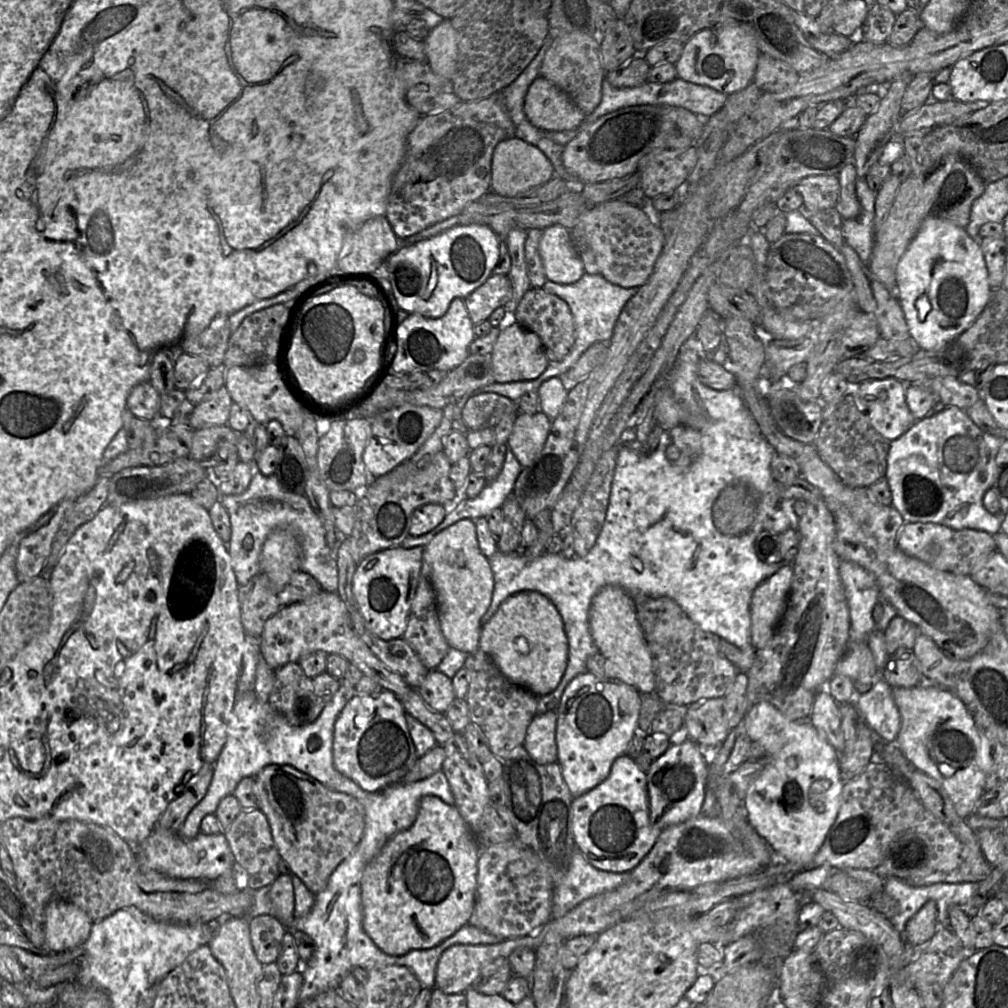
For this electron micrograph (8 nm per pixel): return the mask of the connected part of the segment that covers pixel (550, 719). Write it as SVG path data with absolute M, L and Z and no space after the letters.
M555 710L536 714L529 724L523 745L528 754L539 764L558 761L556 727Z

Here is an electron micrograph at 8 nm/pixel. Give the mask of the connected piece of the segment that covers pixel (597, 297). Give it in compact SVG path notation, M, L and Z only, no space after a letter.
M585 273L577 282L573 284L558 284L546 280L543 288L545 291L563 299L569 306L575 324L575 342L572 349L562 360L549 362L546 370L536 379L528 381L515 381L506 383L493 383L481 387L470 394L463 396L457 403L454 412L454 419L462 417L466 403L472 398L484 393L495 393L505 396L514 402L529 391L538 391L542 383L553 377L560 377L566 373L580 358L580 356L593 344L597 342L609 342L613 335L616 321L628 300L634 296L638 288L623 288L608 282L599 274Z

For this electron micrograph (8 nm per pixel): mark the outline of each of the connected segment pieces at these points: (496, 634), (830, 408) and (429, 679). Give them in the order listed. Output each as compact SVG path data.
M525 590L506 599L482 627L479 648L512 683L537 697L559 685L568 660L568 639L555 605L537 591Z
M851 389L838 402L823 404L822 422L814 441L821 459L850 487L869 487L885 476L890 442L879 434L859 410Z
M437 669L429 671L417 690L430 708L441 713L445 713L456 698L452 679Z

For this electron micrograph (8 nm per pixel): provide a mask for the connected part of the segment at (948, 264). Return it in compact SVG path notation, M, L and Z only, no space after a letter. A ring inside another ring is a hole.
M929 216L922 222L917 234L899 260L896 268L894 297L905 314L909 332L924 350L938 350L951 339L968 329L986 306L991 288L984 255L977 239L949 221Z

